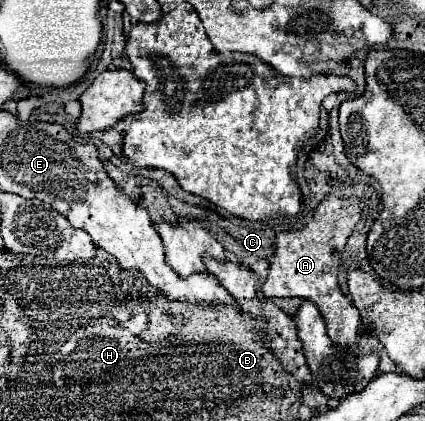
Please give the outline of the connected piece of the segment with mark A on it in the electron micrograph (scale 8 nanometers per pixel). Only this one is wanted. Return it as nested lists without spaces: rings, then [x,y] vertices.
[[[325,196],[315,208],[309,224],[305,224],[301,230],[277,234],[269,276],[261,286],[265,298],[295,296],[295,298],[311,300],[325,318],[329,338],[339,346],[353,346],[359,336],[359,324],[361,324],[357,308],[347,300],[347,296],[341,292],[337,282],[341,252],[359,216],[361,216],[361,208],[357,198]]]

